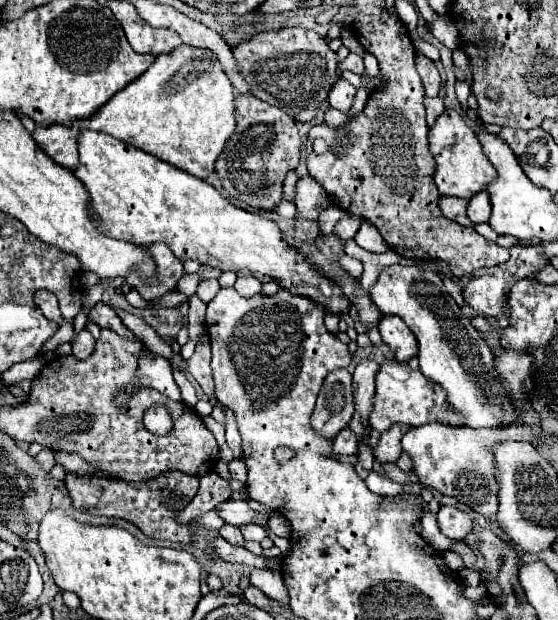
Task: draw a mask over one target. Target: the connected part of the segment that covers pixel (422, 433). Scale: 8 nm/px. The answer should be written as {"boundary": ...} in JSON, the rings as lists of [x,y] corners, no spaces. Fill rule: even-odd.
{"boundary":[[[433,422],[411,428],[401,438],[401,448],[413,460],[413,472],[417,474],[423,486],[435,488],[441,494],[453,496],[459,502],[471,506],[475,512],[491,516],[497,512],[497,498],[493,498],[497,482],[493,482],[493,456],[487,448],[493,446],[493,442],[513,438],[529,438],[529,442],[537,444],[531,434],[531,428],[523,422],[519,422],[517,426],[507,426],[507,430],[469,430],[461,426],[455,428]]]}

